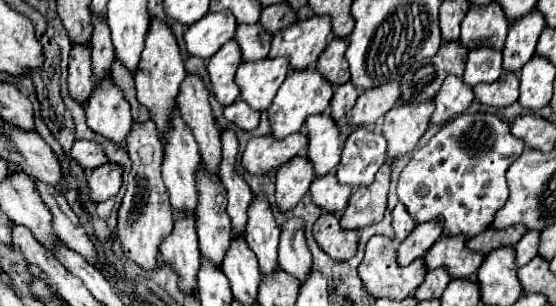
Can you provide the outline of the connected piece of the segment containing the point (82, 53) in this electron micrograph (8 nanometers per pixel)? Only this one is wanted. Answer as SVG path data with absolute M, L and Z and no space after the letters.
M74 44L70 50L68 64L68 92L76 104L86 104L94 90L92 68L90 68L90 48Z

